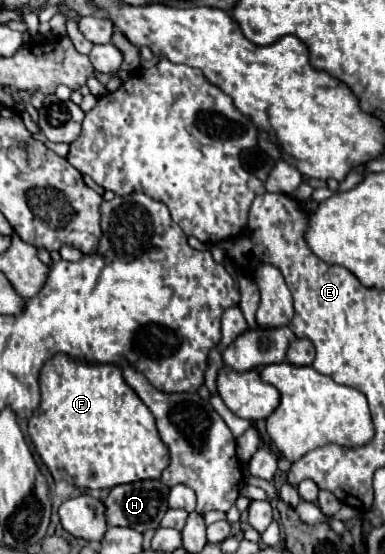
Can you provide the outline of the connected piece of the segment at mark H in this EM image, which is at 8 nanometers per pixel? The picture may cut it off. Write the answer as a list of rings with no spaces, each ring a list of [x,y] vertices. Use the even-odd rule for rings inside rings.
[[[142,480],[114,486],[104,500],[104,506],[108,526],[128,526],[144,534],[146,530],[154,530],[160,526],[160,520],[168,510],[168,486],[164,486],[160,480]]]

